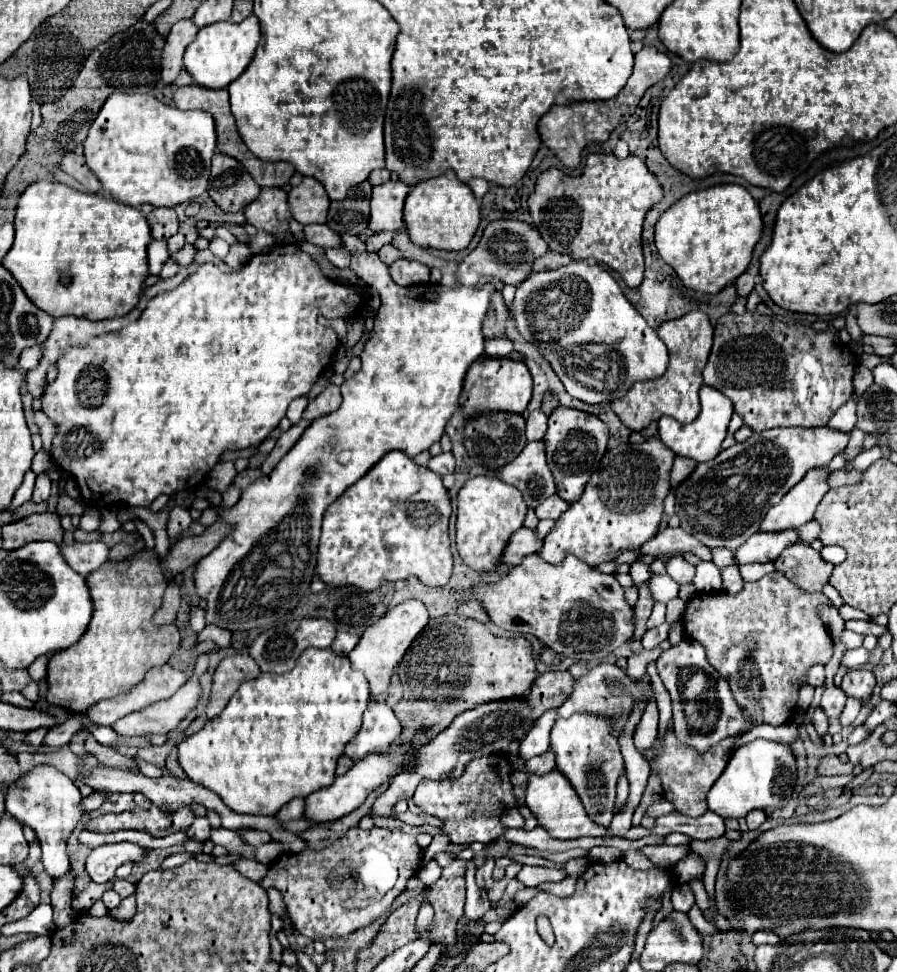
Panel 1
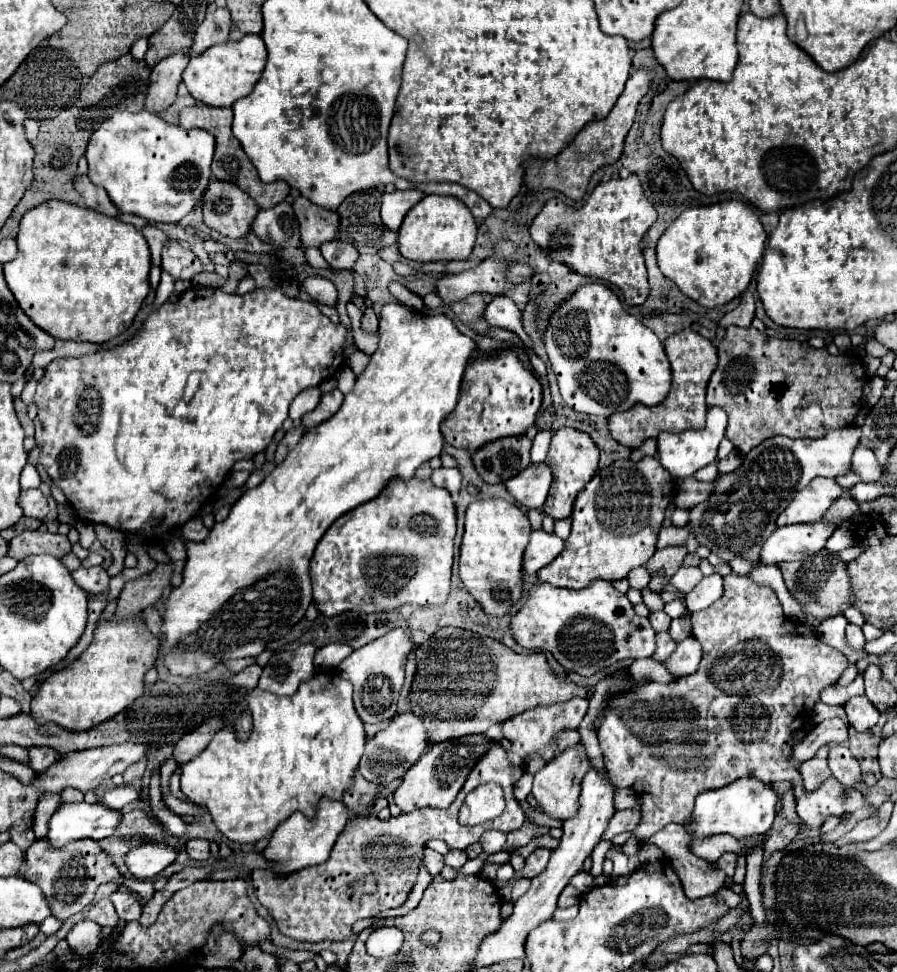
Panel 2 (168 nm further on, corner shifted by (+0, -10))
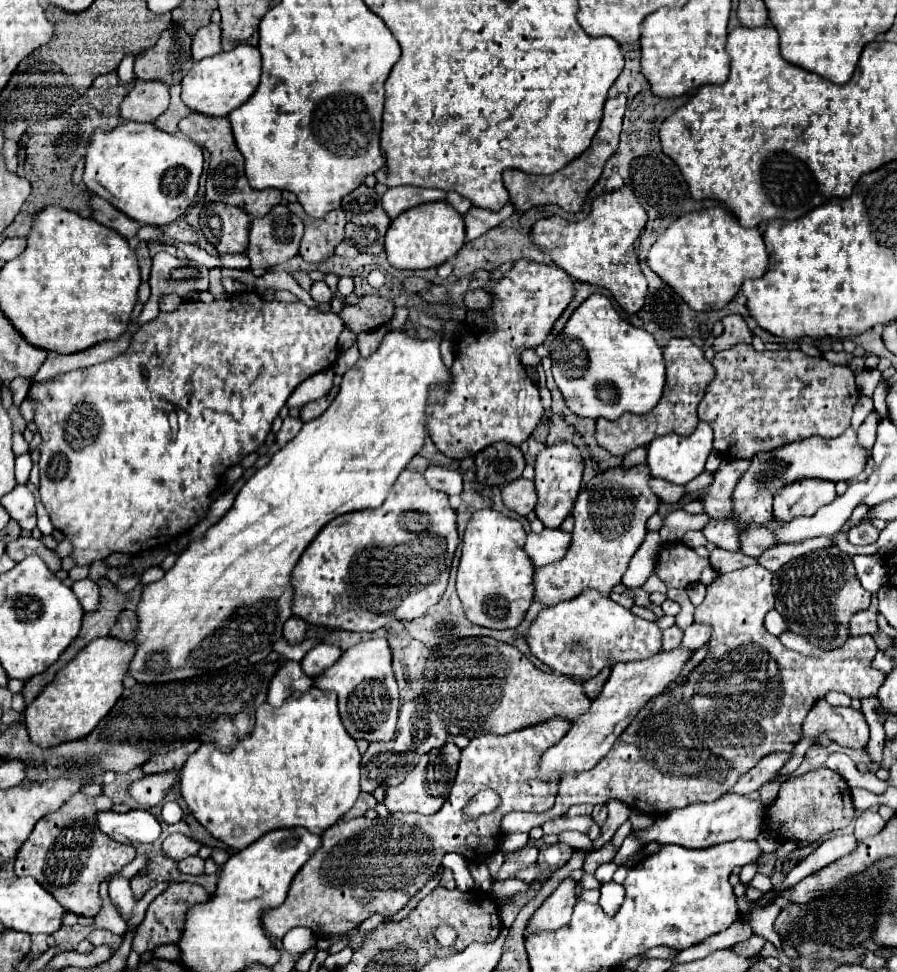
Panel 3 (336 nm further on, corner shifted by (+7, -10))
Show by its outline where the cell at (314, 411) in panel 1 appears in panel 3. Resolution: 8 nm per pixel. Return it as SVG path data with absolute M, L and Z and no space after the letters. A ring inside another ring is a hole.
M333 387L333 389L329 391L329 395L327 395L327 397L307 403L307 405L301 409L301 421L303 421L303 423L307 423L307 421L311 421L311 419L317 419L321 413L325 413L325 409L327 409L327 407L331 405L331 401L335 399L337 391L339 391L339 389L337 389L337 387Z

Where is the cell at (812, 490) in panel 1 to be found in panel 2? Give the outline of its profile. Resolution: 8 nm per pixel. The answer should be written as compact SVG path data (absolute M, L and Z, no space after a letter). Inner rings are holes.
M816 477L808 487L798 491L794 501L780 513L778 527L792 523L814 523L824 517L828 507L842 497L842 487L834 479Z

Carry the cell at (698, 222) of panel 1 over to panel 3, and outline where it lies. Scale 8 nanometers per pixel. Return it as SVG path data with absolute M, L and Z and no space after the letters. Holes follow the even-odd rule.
M711 207L679 217L653 243L647 265L695 311L723 309L741 289L743 279L763 275L769 255L759 229L745 229L725 207Z

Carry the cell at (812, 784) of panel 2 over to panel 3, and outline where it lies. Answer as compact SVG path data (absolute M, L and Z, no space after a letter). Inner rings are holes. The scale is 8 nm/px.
M819 765L809 773L783 781L777 799L767 807L763 833L775 833L779 839L799 839L803 845L809 845L825 833L845 829L855 817L853 813L855 809L845 779L827 765Z

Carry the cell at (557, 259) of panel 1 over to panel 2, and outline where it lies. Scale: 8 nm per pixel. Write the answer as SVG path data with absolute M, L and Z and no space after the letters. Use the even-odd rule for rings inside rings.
M512 265L510 269L508 269L508 279L512 281L512 283L520 283L520 281L524 281L524 279L530 279L532 277L532 267L528 267L528 265Z

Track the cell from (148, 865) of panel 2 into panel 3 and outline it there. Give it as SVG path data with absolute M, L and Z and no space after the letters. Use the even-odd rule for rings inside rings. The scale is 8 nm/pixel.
M173 833L173 835L169 835L169 837L163 841L161 851L163 851L165 857L175 859L175 861L181 861L181 859L185 859L187 855L199 853L199 847L201 847L201 845L195 843L193 839L185 837L185 835L181 835L181 833Z

